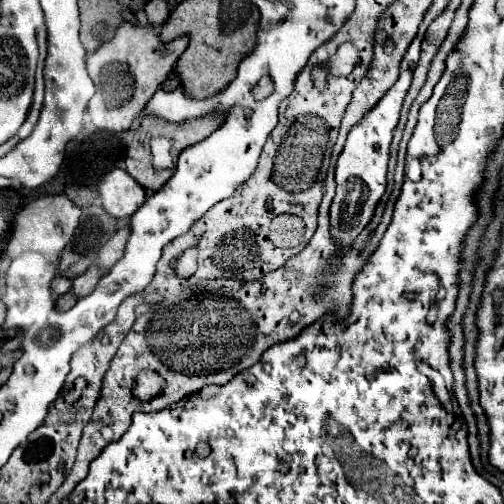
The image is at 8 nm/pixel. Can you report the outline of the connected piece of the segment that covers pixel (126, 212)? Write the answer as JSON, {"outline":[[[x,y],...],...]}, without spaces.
{"outline":[[[114,168],[98,186],[102,208],[114,218],[130,218],[146,200],[144,188],[122,168]]]}

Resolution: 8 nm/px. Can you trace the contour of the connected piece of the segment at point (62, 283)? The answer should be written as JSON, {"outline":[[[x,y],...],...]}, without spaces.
{"outline":[[[56,276],[54,280],[52,280],[52,292],[58,296],[58,294],[66,294],[66,292],[70,292],[70,286],[72,286],[72,282],[68,280],[68,278],[64,278],[64,276]]]}

